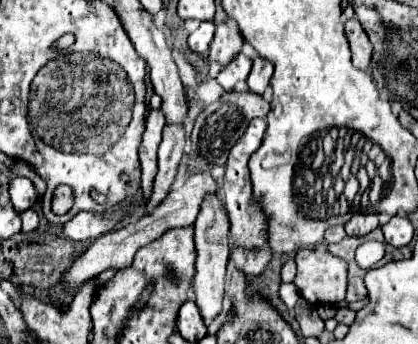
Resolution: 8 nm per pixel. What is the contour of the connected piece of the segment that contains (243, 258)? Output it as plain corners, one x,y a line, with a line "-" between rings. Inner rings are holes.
254,118
250,122
246,134
236,142
234,150
230,150
230,158
226,162
226,176
224,176
222,186
219,189
220,198
224,202
229,220
230,236
232,236
232,242
234,242
232,260
236,262
236,266
240,270
244,270
246,274
254,274
254,276
260,274
266,268
268,260
272,258
270,250
266,250
266,216
262,214
262,210
258,210
258,204
254,202
252,180
250,180
250,170
248,170
248,160
258,150
258,146
262,144
264,130
266,130
266,120
264,118
-
252,246
258,246
260,250
250,252
248,248
252,248

